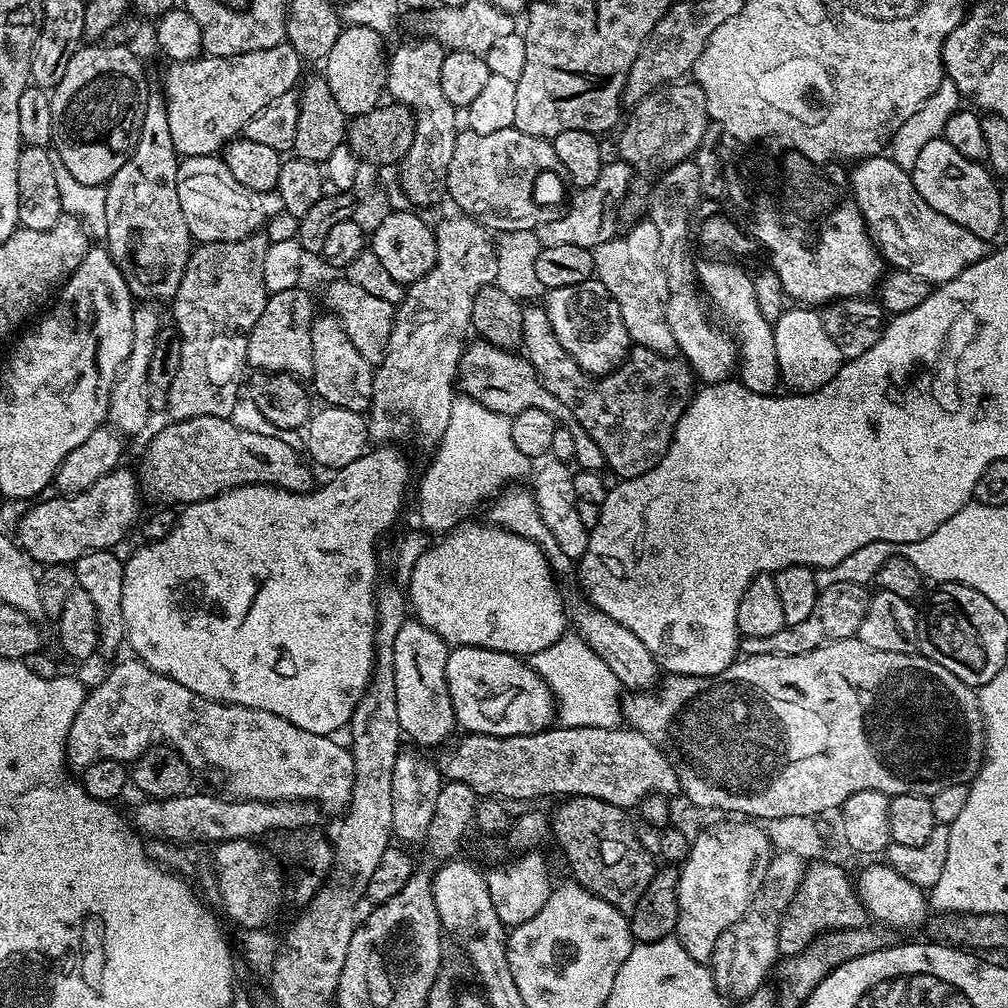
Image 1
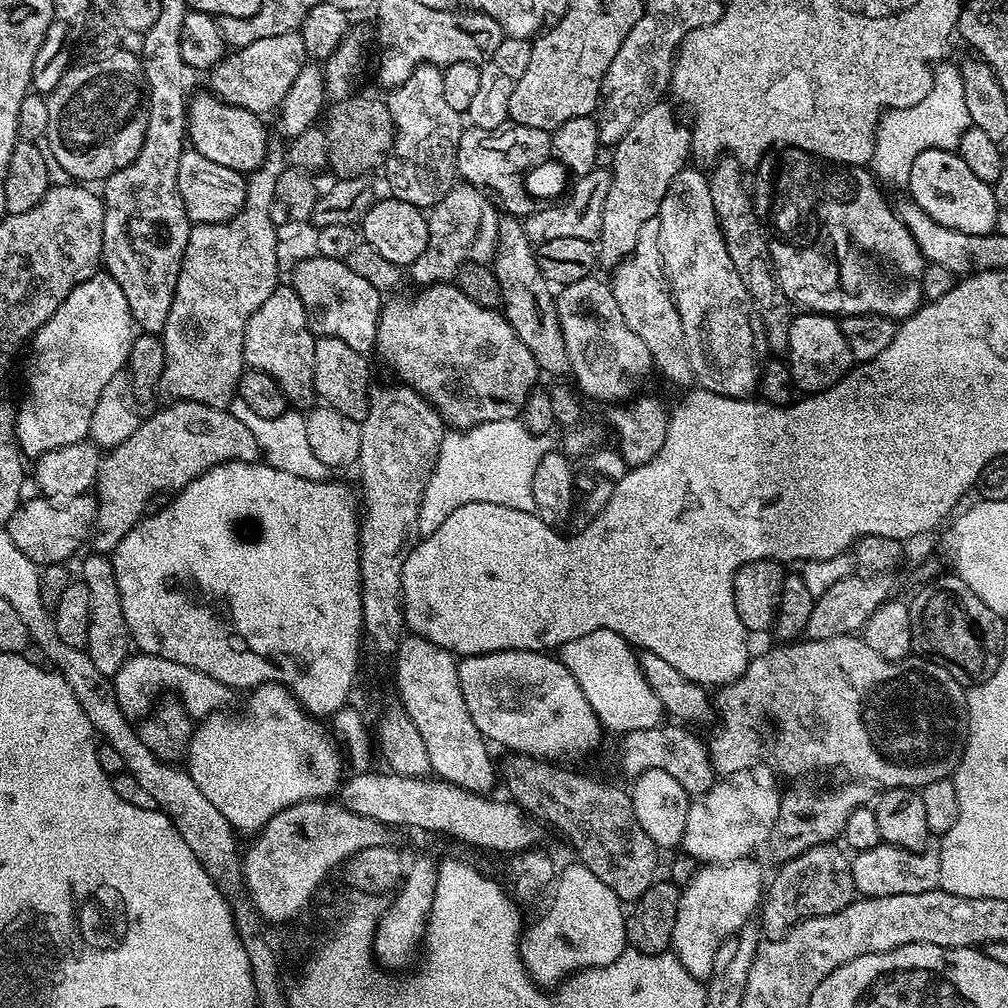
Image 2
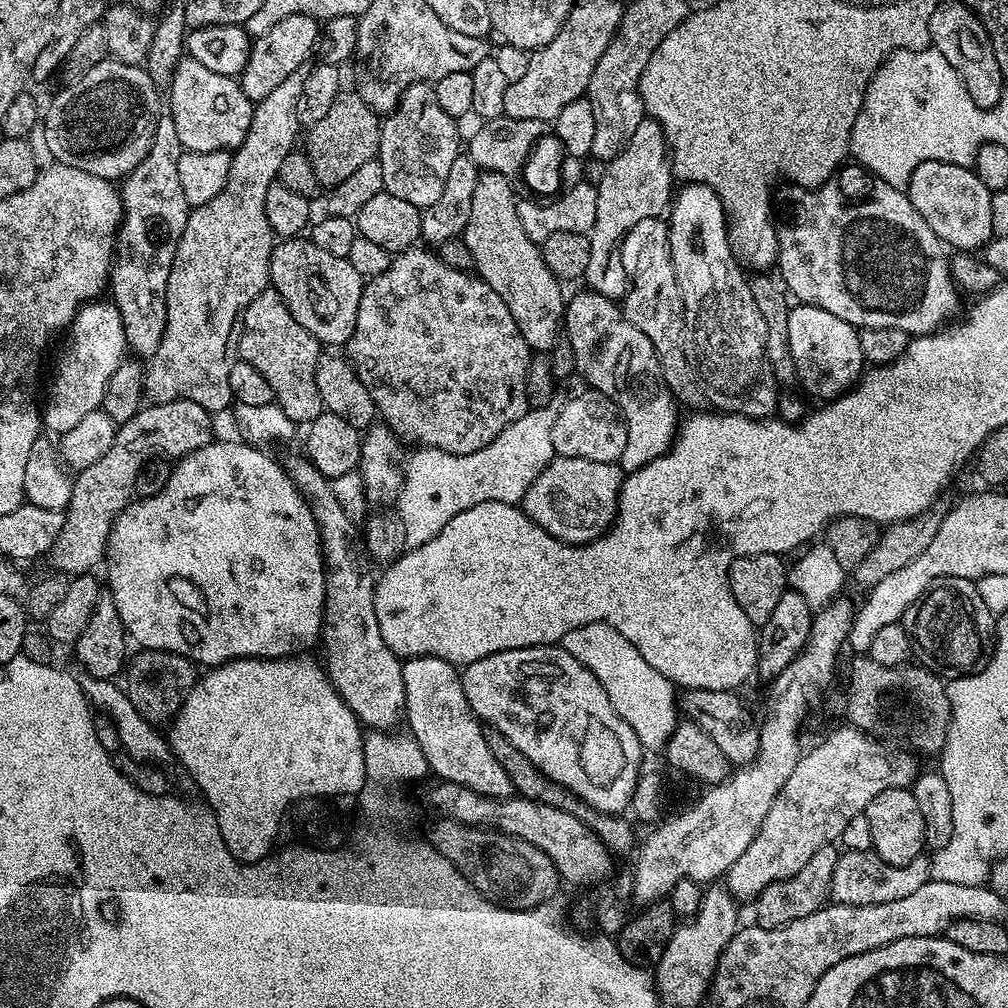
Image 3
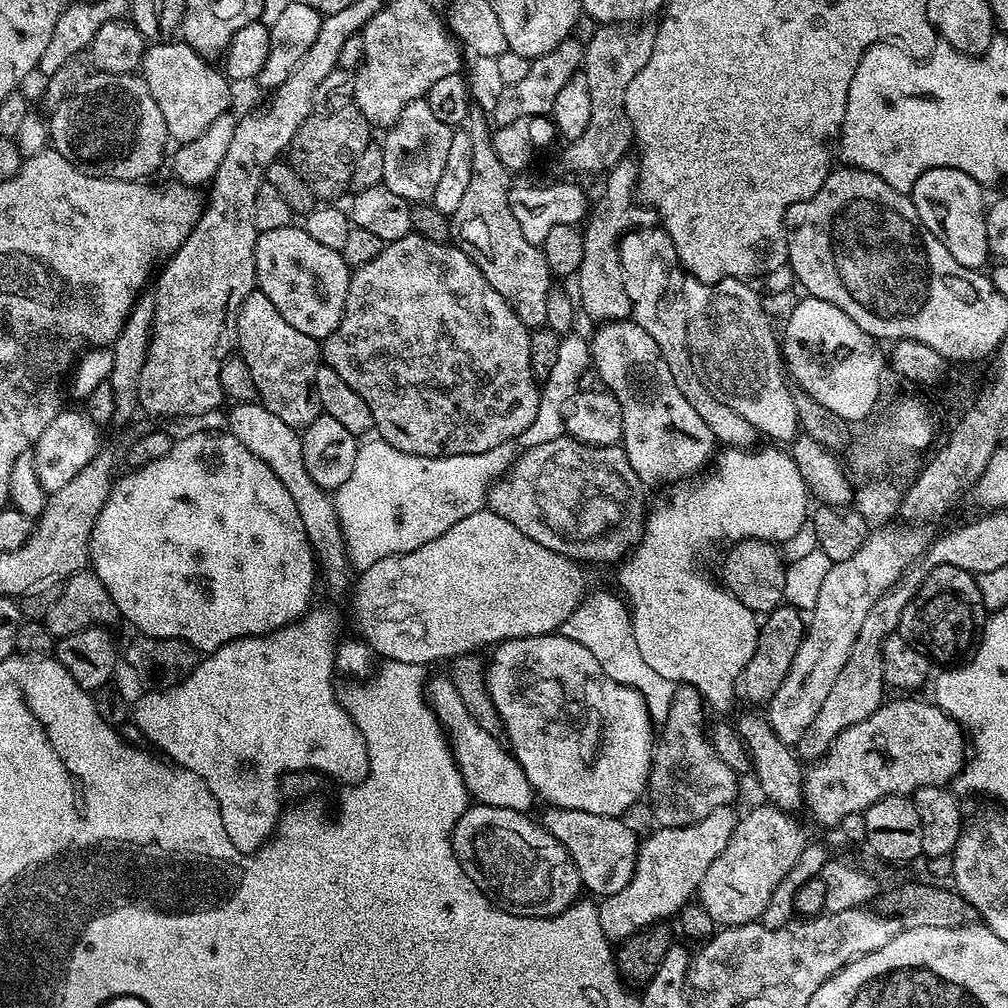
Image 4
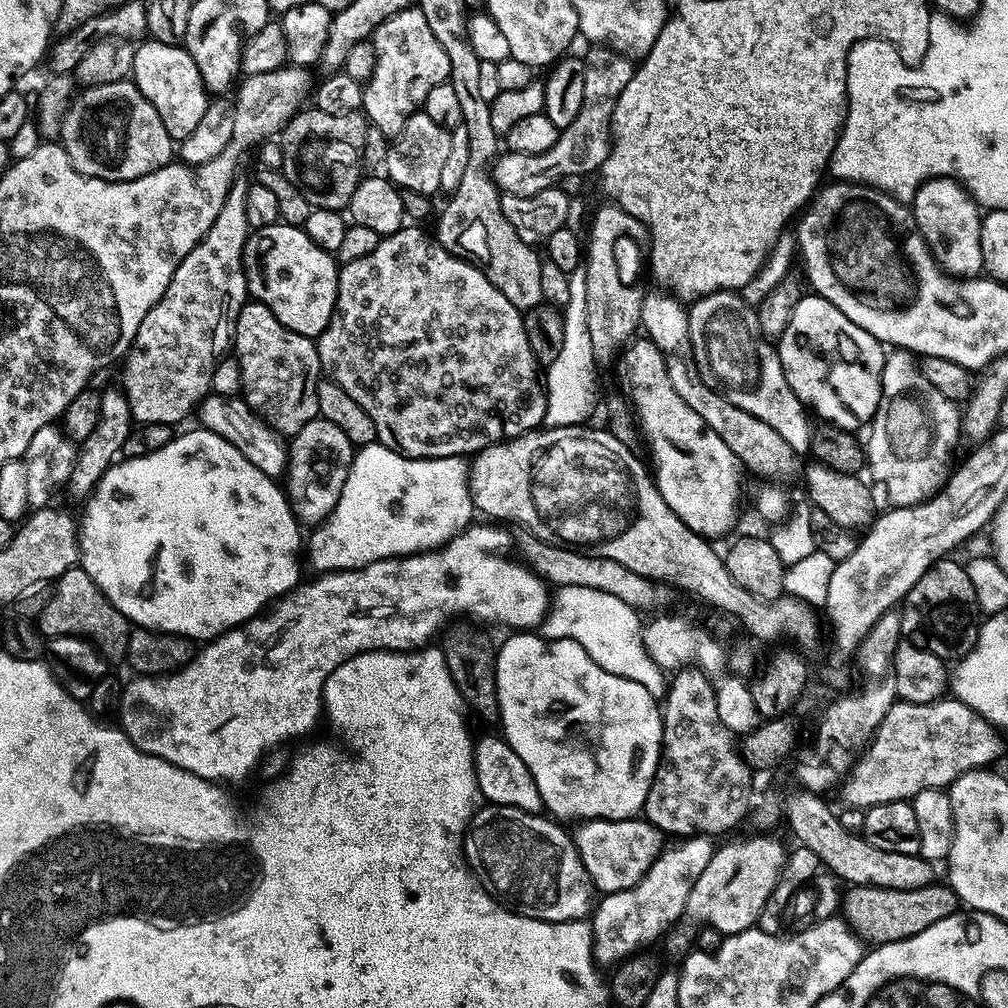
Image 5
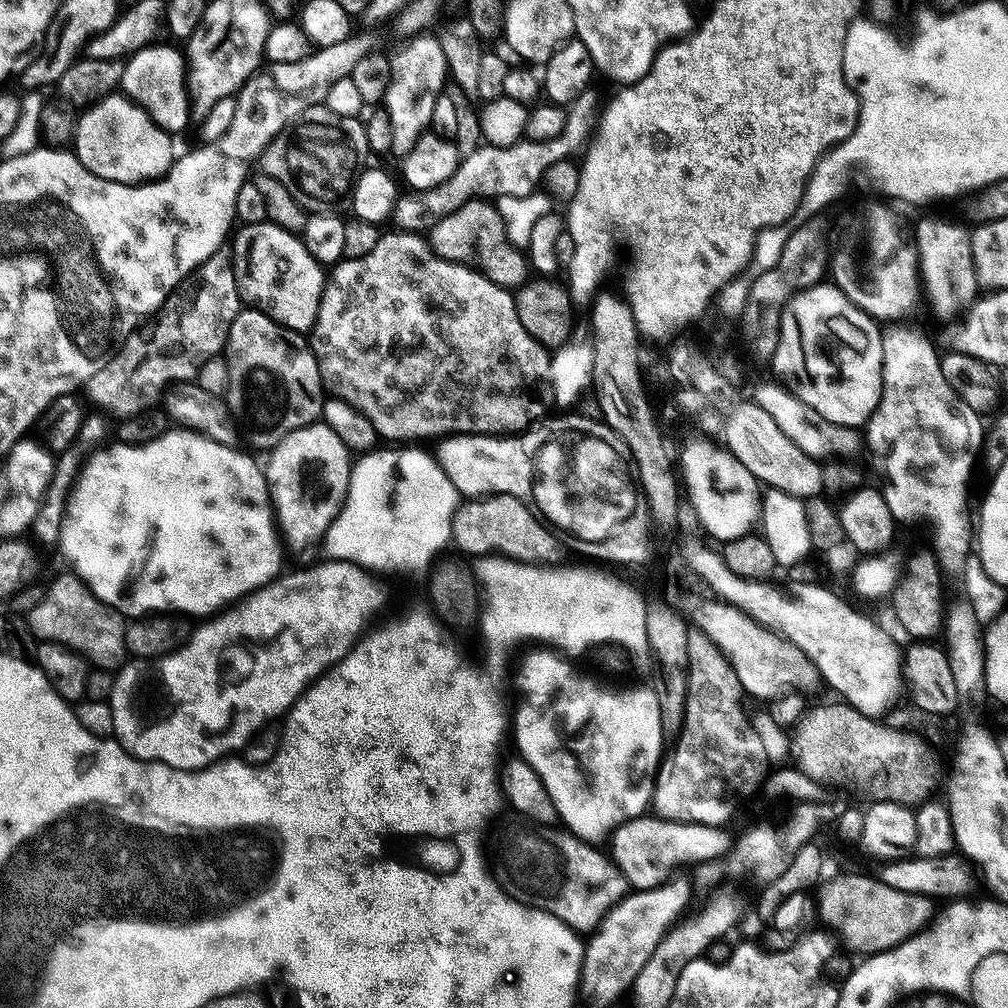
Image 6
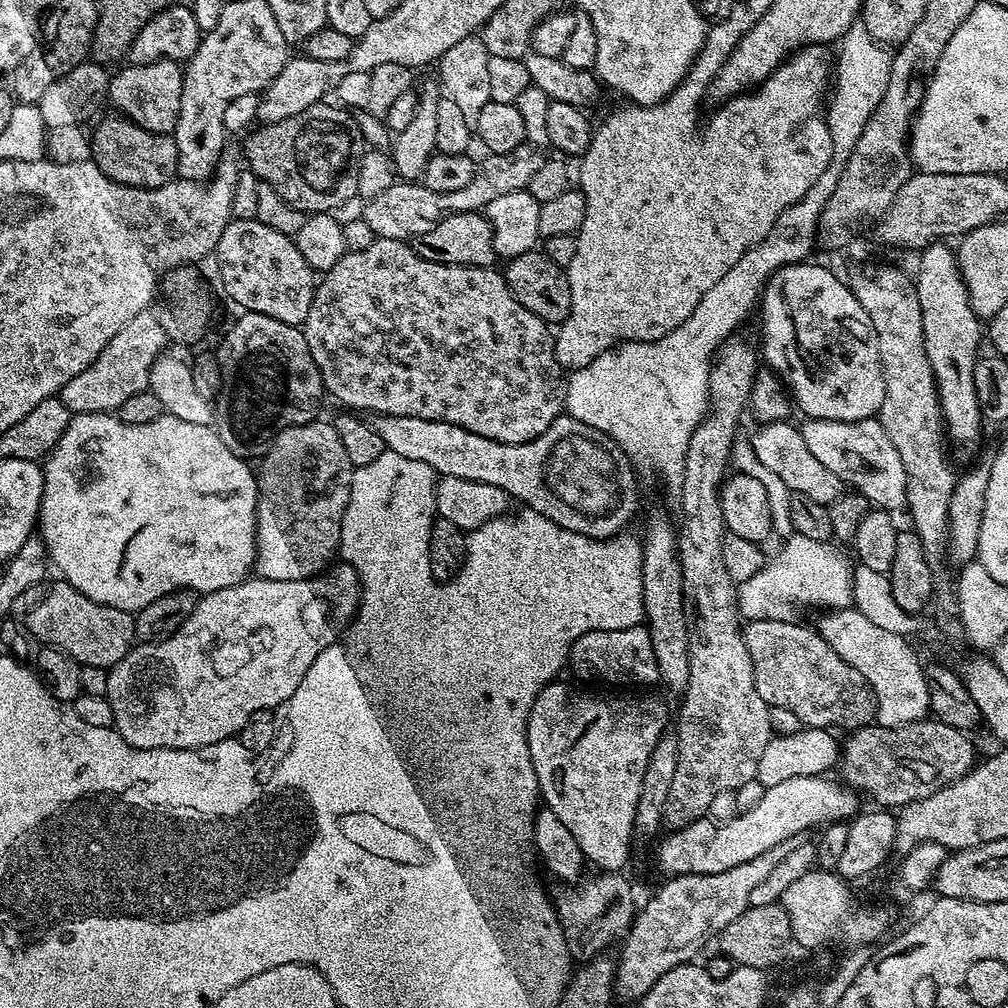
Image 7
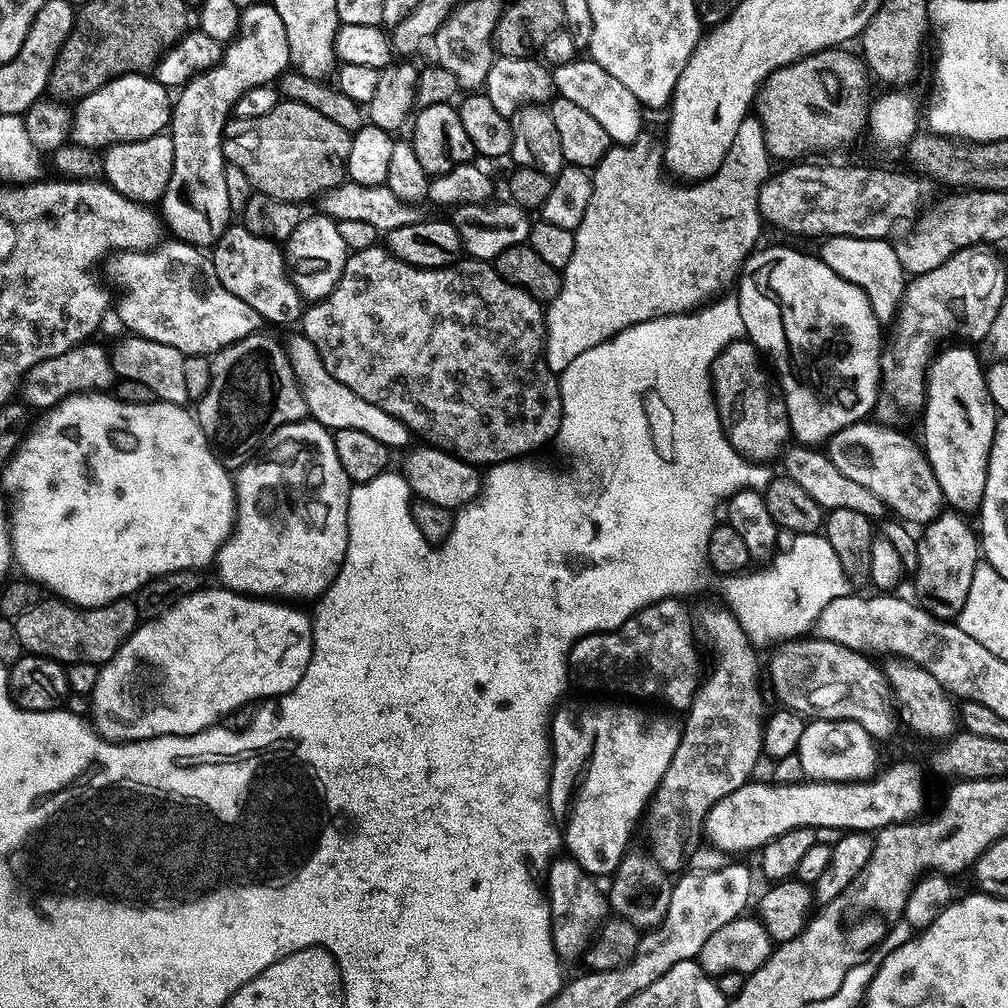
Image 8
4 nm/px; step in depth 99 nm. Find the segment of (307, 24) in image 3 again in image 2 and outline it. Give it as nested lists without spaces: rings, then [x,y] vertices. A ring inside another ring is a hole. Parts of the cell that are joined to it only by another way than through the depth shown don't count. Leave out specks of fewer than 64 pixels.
[[[299,31],[274,34],[274,38],[258,38],[258,42],[250,42],[250,46],[229,51],[223,60],[218,61],[207,73],[207,87],[227,104],[265,114],[271,108],[272,111],[279,109],[286,98],[286,90],[290,90],[307,56],[308,51],[306,46],[302,46]]]

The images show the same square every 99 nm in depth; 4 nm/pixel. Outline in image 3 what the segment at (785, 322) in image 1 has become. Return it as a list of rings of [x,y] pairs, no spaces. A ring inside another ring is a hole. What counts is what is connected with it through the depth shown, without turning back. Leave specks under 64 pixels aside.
[[[797,303],[790,311],[790,354],[794,354],[799,383],[824,402],[849,391],[866,368],[859,331],[813,304]]]

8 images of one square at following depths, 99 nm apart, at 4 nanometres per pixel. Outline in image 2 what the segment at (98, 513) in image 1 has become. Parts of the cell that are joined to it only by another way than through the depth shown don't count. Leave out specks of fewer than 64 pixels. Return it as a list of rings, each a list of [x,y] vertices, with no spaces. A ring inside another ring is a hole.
[[[92,494],[74,498],[66,506],[43,498],[25,500],[9,518],[6,531],[14,546],[18,546],[18,550],[22,550],[22,554],[26,554],[26,558],[30,558],[36,565],[64,564],[91,537],[96,523],[97,503]]]

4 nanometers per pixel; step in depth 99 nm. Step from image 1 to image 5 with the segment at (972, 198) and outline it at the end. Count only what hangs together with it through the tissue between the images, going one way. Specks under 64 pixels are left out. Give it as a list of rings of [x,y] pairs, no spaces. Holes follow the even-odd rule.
[[[937,176],[926,181],[911,200],[916,230],[928,243],[936,263],[953,278],[976,278],[984,272],[982,242],[980,241],[981,209],[971,192],[958,180]]]

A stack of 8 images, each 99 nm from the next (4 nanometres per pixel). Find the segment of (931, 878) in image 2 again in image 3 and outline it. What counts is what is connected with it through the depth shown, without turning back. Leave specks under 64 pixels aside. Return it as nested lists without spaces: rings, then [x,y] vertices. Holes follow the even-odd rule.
[[[841,851],[838,866],[834,866],[834,878],[830,878],[831,899],[846,906],[874,906],[882,902],[898,902],[898,898],[910,898],[932,874],[932,862],[927,855],[906,862],[906,866],[890,866],[882,862],[876,853]]]

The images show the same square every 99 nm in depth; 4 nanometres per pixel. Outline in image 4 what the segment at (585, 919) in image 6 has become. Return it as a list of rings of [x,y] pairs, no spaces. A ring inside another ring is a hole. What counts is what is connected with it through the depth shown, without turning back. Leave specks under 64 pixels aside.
[[[485,804],[469,806],[452,831],[452,849],[474,886],[502,910],[515,916],[559,916],[581,895],[580,875],[562,842],[530,817]]]

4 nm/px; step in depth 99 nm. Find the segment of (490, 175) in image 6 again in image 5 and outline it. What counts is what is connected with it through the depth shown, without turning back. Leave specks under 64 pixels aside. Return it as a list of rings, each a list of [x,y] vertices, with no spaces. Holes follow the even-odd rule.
[[[592,46],[589,49],[588,56],[583,57],[586,68],[586,94],[582,102],[582,110],[578,110],[578,118],[574,118],[574,122],[570,122],[570,126],[561,131],[558,142],[554,142],[554,146],[550,146],[550,150],[546,150],[542,154],[518,154],[505,151],[503,154],[497,155],[491,165],[490,175],[501,193],[510,196],[537,196],[542,190],[559,185],[560,179],[566,174],[580,174],[587,177],[590,172],[595,173],[604,165],[604,159],[608,156],[610,147],[614,106],[618,102],[622,90],[626,90],[626,86],[632,80],[634,64],[629,57],[621,56],[613,48]]]

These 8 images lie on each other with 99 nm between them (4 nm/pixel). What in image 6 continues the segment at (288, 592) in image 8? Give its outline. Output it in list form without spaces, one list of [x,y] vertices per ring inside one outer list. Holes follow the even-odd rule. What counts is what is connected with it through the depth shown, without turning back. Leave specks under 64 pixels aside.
[[[317,422],[286,434],[267,456],[264,477],[268,480],[272,511],[283,543],[296,552],[306,551],[311,544],[319,545],[348,493],[354,463],[348,447],[330,426]]]

